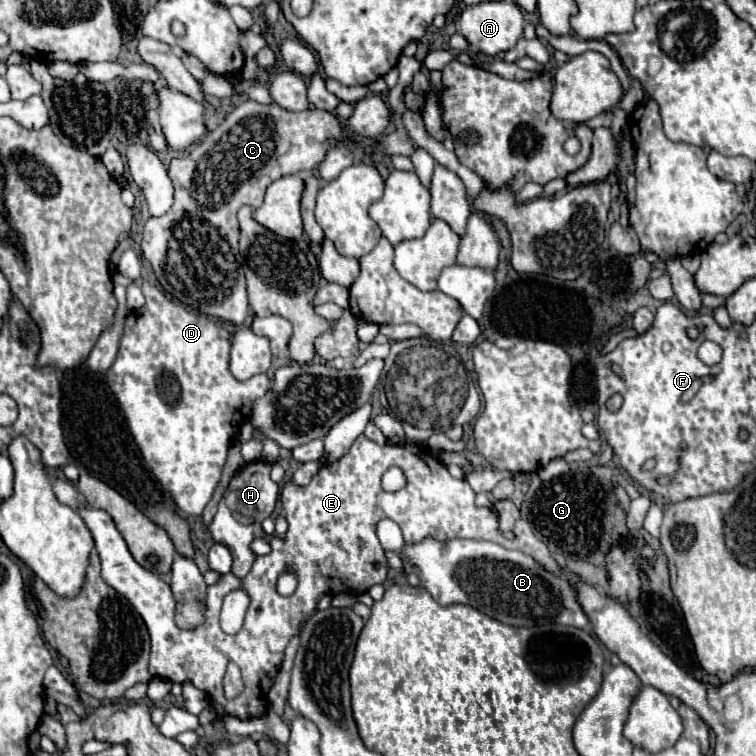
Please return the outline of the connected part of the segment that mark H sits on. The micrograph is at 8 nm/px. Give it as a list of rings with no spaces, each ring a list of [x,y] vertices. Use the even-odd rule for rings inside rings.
[[[256,461],[256,463],[244,465],[230,481],[228,491],[224,493],[218,505],[218,513],[210,523],[210,533],[214,541],[224,543],[232,551],[232,557],[234,557],[232,573],[238,579],[244,579],[252,569],[252,563],[256,561],[256,553],[250,549],[250,545],[254,539],[264,539],[266,533],[262,529],[262,521],[272,515],[280,497],[280,485],[272,481],[270,471],[272,471],[272,463],[268,461]]]

